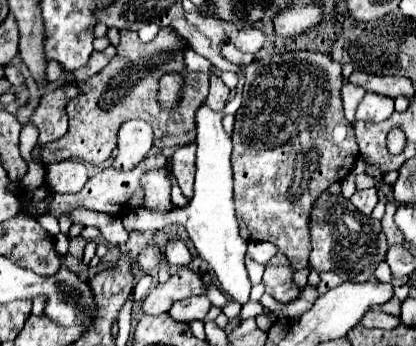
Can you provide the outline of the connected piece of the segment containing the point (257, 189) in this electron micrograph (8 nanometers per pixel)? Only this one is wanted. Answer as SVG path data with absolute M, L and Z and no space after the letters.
M290 51L284 55L268 55L262 59L254 59L250 65L246 65L244 69L244 93L242 93L242 105L236 111L236 123L234 123L234 131L232 131L232 143L234 143L234 151L232 151L232 177L234 177L234 207L236 207L236 219L240 225L240 235L246 241L270 241L278 247L280 253L284 253L288 257L288 263L294 269L302 269L308 267L308 253L310 253L310 241L308 241L308 217L310 217L310 209L312 203L316 201L316 197L326 191L332 183L344 181L350 171L354 169L354 163L358 159L358 145L356 145L356 137L354 137L354 127L352 123L346 121L344 113L342 113L342 103L340 103L340 89L344 85L342 79L342 67L340 63L336 63L334 59L330 59L324 53L316 53L316 51Z

